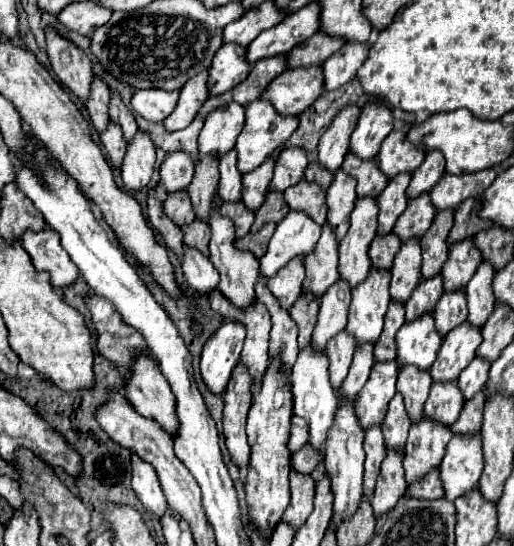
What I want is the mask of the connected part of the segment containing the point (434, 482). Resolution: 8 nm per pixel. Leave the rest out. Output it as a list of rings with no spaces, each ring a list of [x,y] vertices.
[[[438,468],[432,470],[430,474],[426,474],[420,482],[414,482],[408,486],[406,490],[408,498],[418,498],[418,500],[438,500],[444,496],[442,490],[442,482],[438,476]]]

